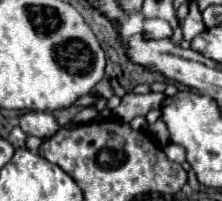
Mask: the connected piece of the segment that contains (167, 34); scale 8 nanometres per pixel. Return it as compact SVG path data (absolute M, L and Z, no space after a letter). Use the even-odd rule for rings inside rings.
M151 18L151 20L145 20L145 26L143 26L143 36L145 38L171 38L171 28L167 26L165 20L161 18Z

